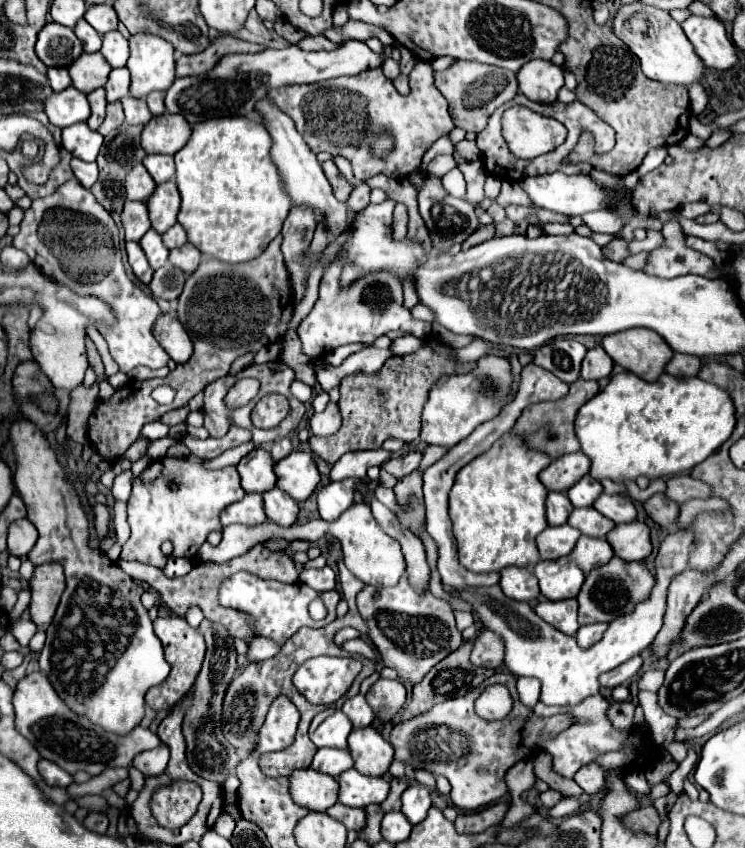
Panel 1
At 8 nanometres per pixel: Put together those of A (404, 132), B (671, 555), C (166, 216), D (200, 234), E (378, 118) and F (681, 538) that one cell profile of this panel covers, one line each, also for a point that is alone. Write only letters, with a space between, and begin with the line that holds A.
A E
B F
C
D

